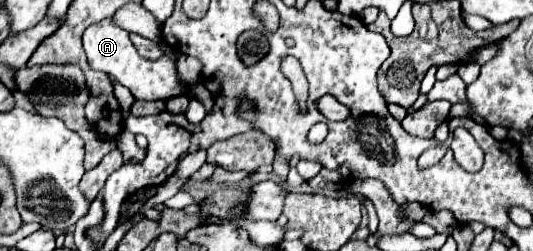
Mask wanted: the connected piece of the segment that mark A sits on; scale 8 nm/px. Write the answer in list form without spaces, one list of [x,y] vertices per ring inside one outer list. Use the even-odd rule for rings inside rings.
[[[111,19],[89,25],[83,33],[83,47],[87,53],[89,65],[93,69],[109,73],[117,83],[127,87],[135,95],[135,99],[157,101],[157,99],[169,99],[173,95],[181,95],[175,61],[169,57],[161,57],[159,61],[147,61],[141,57],[141,61],[139,61],[139,53],[131,43],[129,33],[125,29],[113,25]]]

